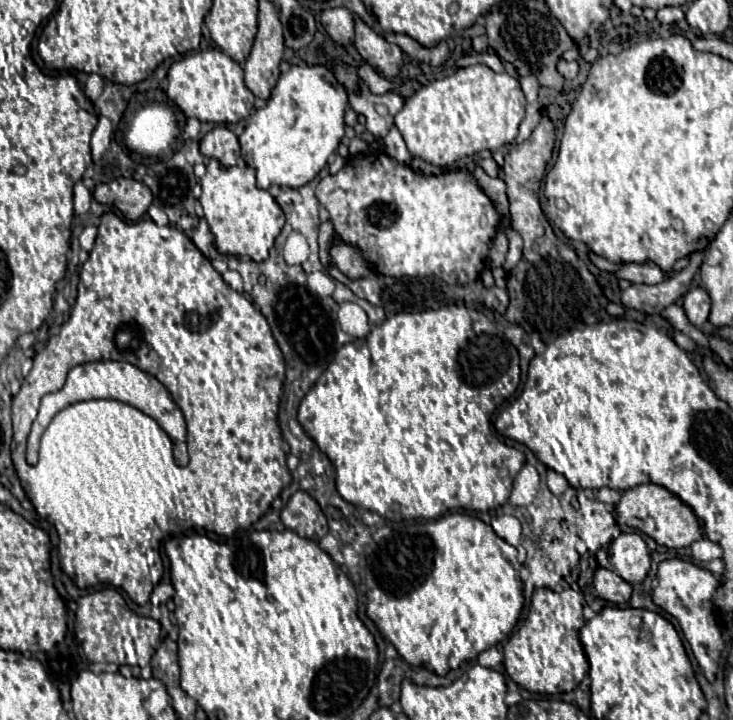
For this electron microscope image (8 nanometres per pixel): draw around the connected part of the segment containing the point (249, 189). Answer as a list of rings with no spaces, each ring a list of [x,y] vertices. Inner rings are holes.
[[[208,159],[200,185],[200,205],[218,253],[248,255],[254,261],[264,261],[284,225],[284,215],[274,197],[258,189],[256,171],[250,167],[222,167],[216,159]]]

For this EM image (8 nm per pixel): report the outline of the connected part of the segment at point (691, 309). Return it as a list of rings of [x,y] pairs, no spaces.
[[[694,287],[684,295],[684,313],[694,327],[702,327],[710,315],[710,297],[704,289]]]

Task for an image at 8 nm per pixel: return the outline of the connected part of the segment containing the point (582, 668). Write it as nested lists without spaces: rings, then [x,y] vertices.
[[[536,589],[524,625],[504,643],[504,667],[512,681],[528,691],[550,695],[570,693],[578,687],[588,673],[588,659],[578,641],[578,631],[584,625],[582,601],[582,593],[572,589],[564,589],[562,593]]]

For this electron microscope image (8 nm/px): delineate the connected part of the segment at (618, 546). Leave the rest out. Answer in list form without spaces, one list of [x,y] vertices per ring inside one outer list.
[[[622,533],[608,547],[608,559],[628,583],[642,583],[650,571],[650,553],[638,533]]]

